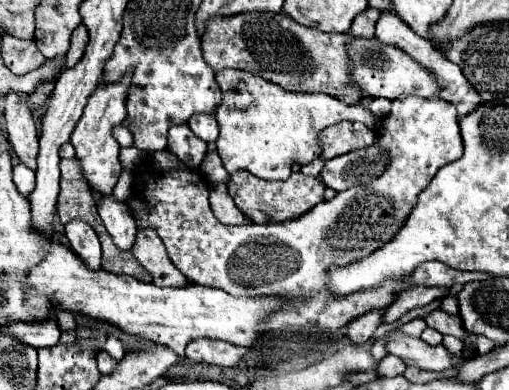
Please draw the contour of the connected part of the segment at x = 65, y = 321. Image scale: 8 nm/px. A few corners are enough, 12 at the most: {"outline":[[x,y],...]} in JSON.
{"outline":[[57,311],[57,325],[75,331],[75,319],[69,311]]}

